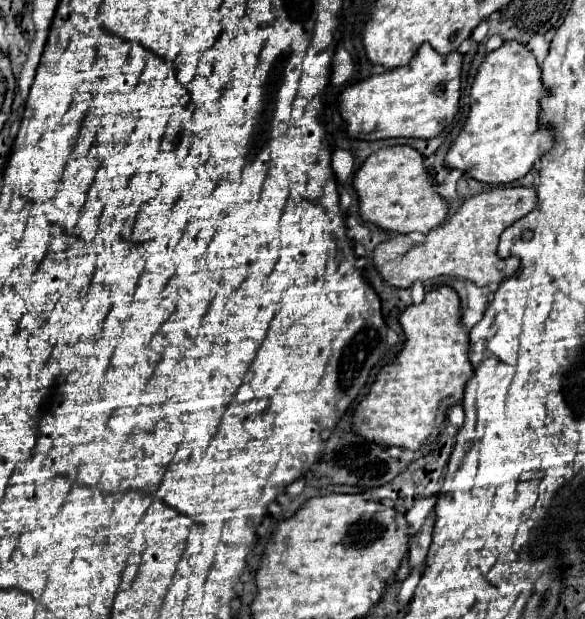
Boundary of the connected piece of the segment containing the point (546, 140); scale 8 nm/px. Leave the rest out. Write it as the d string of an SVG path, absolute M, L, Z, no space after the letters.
M506 41L500 49L488 53L470 91L468 121L450 147L446 165L450 169L462 169L490 185L524 177L534 161L554 143L552 127L540 125L540 99L546 95L548 89L540 79L538 61L526 45Z

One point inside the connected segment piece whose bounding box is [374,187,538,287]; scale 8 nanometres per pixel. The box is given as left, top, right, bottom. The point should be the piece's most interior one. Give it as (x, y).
(465, 246)

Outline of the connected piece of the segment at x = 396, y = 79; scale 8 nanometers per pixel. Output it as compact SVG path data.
M424 43L408 65L350 85L340 95L340 113L346 121L348 135L366 141L392 137L438 137L458 113L462 61L464 55L458 51L440 55Z

